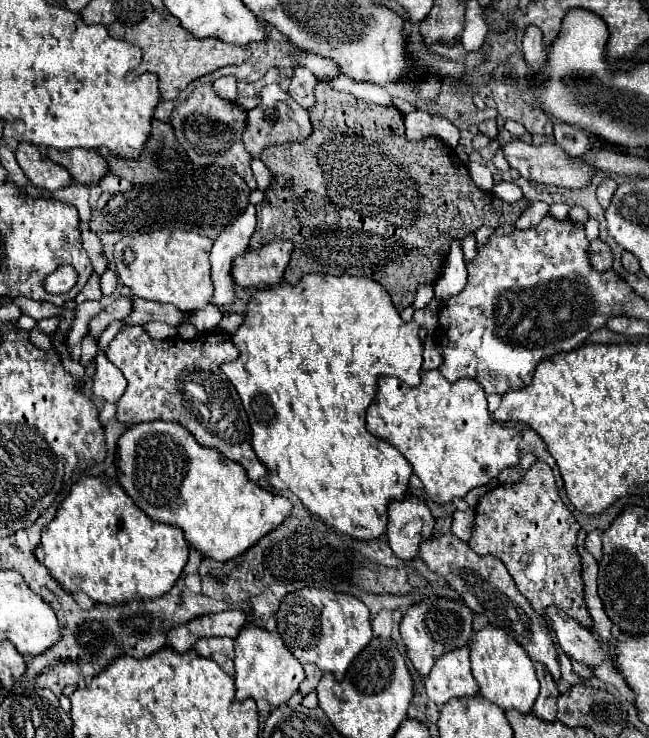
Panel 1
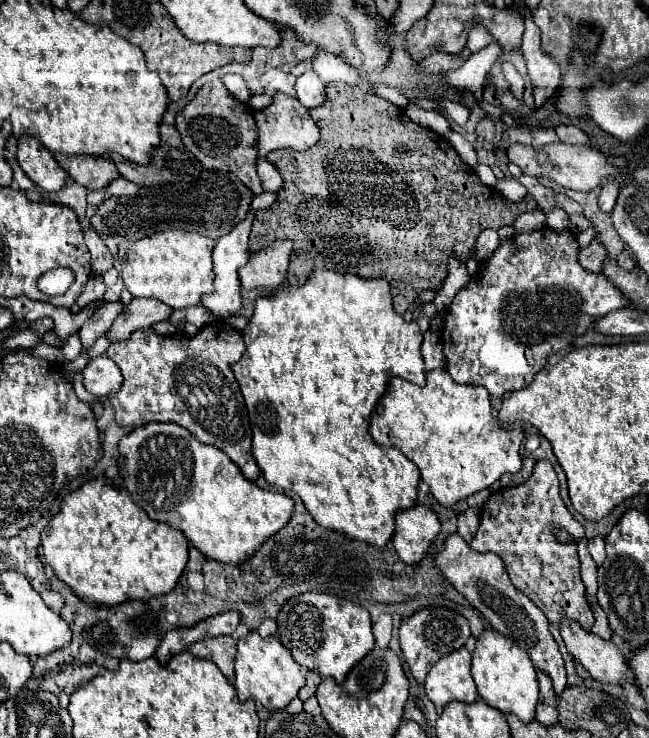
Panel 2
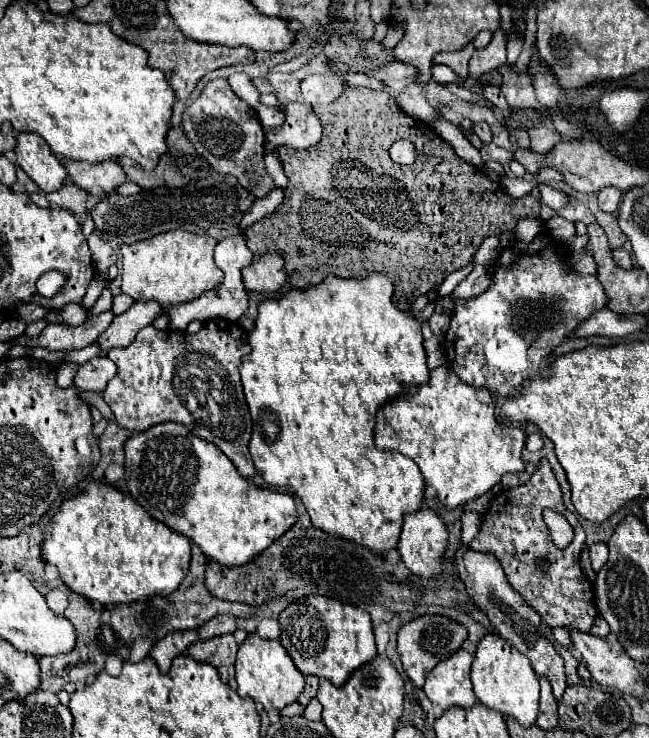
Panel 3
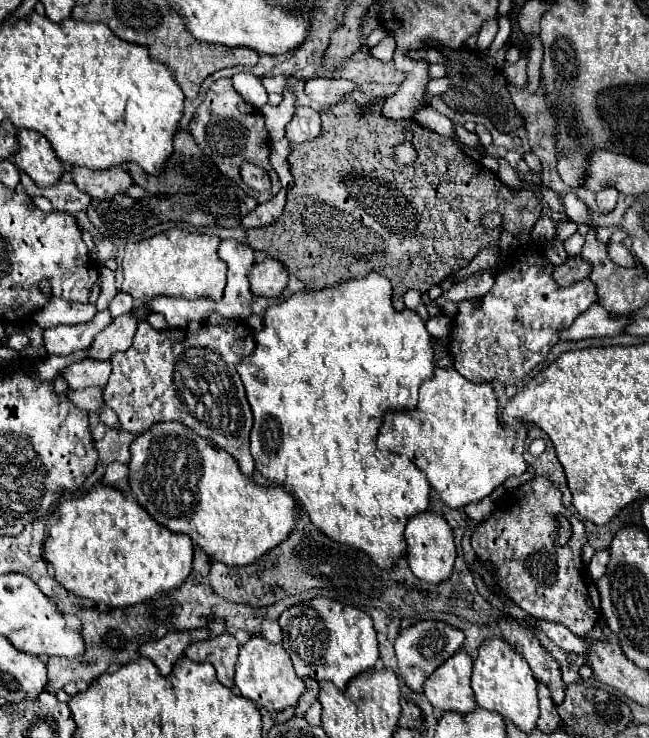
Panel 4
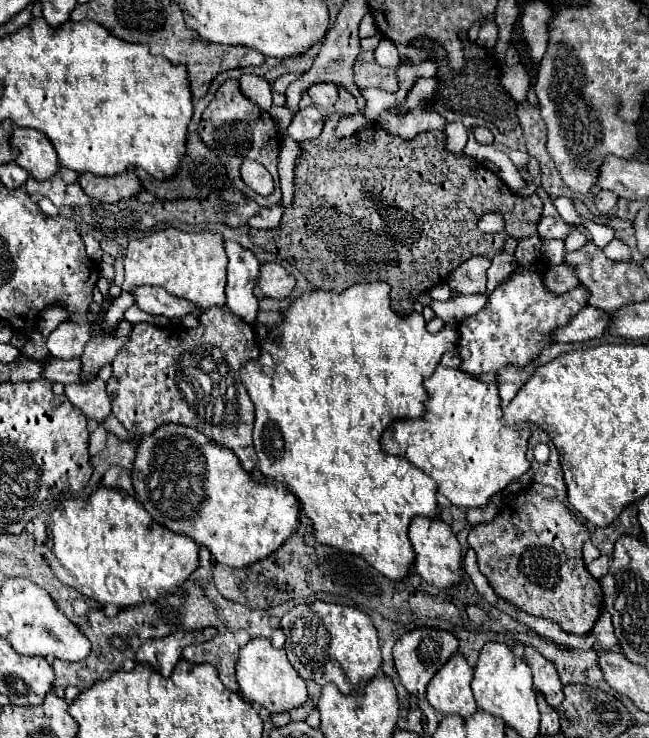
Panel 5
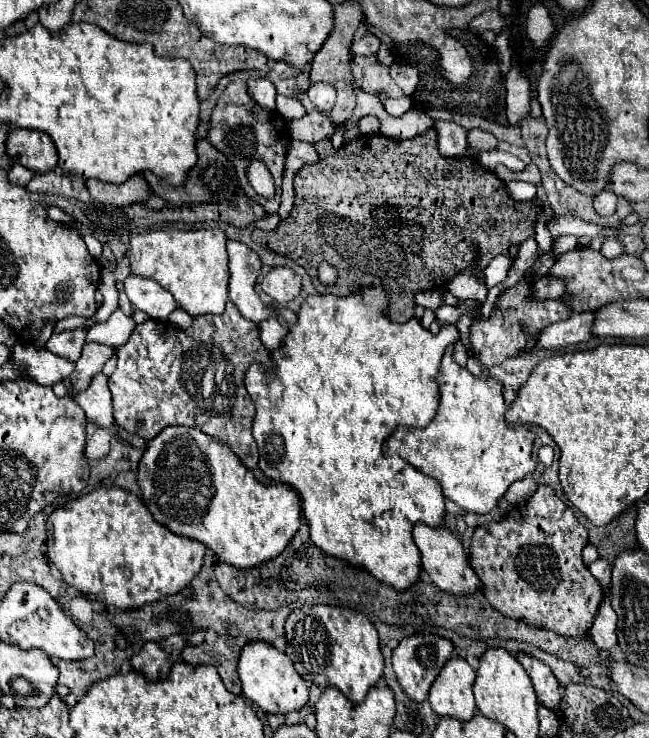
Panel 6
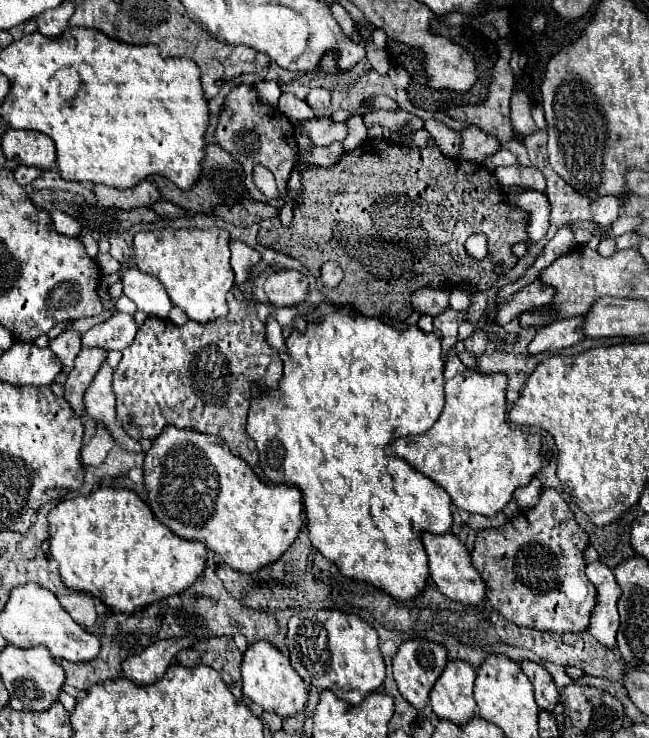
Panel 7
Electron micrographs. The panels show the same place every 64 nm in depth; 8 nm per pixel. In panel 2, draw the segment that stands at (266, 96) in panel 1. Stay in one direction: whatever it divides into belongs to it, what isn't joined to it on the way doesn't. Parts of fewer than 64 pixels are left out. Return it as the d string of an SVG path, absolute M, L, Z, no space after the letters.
M276 92L272 96L272 102L266 108L254 110L254 120L256 120L256 132L258 132L256 150L258 150L260 158L264 158L268 152L278 150L278 148L306 150L318 142L318 128L316 128L314 120L310 118L308 110L296 98L286 96L282 92Z

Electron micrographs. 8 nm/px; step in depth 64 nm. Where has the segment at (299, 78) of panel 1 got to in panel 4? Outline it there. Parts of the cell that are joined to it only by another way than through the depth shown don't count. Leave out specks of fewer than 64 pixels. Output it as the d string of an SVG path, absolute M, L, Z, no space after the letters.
M308 78L304 82L308 98L322 108L338 104L346 92L356 89L357 85L346 78Z

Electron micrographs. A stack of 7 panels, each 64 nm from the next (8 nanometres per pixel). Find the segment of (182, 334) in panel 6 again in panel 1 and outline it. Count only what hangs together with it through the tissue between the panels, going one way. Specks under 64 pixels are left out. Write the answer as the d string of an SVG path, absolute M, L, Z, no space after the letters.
M128 326L116 334L104 354L128 380L128 388L116 404L116 418L120 422L128 426L152 420L178 422L188 428L202 446L216 448L226 458L238 462L250 480L258 482L268 476L268 470L264 470L258 456L252 452L250 424L240 398L220 372L220 364L238 358L238 350L230 342L230 336L222 332L204 332L194 340L182 340L178 336L154 340L142 326Z

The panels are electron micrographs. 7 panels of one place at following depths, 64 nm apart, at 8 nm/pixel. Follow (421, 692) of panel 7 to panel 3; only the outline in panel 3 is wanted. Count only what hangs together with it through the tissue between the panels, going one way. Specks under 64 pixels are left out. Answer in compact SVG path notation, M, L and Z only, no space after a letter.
M426 614L426 616L420 616L416 620L410 620L406 622L400 630L398 630L398 652L402 656L402 666L406 670L406 674L410 676L410 680L422 688L424 686L424 680L426 680L426 674L444 658L448 658L450 654L454 654L462 642L468 638L468 630L448 618L448 616L442 616L442 614Z

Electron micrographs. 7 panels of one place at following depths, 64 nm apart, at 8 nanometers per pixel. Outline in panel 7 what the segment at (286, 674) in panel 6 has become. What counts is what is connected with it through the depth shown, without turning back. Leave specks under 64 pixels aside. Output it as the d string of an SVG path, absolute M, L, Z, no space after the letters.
M254 642L248 646L242 658L242 694L250 698L252 702L260 704L266 712L278 714L282 718L292 716L296 712L302 712L308 700L308 690L298 676L298 672L292 668L288 656L284 656L278 648L274 648L270 642Z

